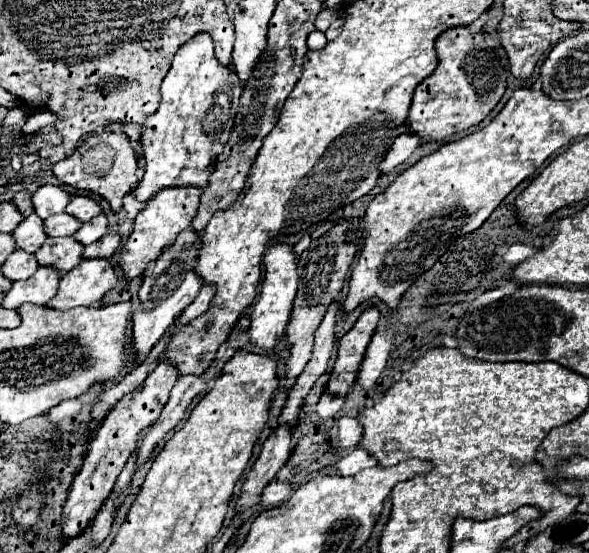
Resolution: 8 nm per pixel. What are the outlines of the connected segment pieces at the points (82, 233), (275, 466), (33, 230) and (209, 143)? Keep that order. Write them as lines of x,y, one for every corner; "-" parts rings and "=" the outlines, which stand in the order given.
99,213
97,217
93,217
89,223
83,223
81,229
75,233
75,239
81,241
83,245
89,245
93,241
97,241
99,237
103,237
109,231
109,223
107,223
107,215
=
279,425
277,429
273,429
269,439
263,443
261,455
257,457
253,469
247,473
247,479
243,483
241,497
237,503
237,513
255,505
259,501
263,487
285,465
285,461
289,459
289,451
291,451
289,445
291,445
295,429
297,429
297,425
=
31,213
13,231
13,237
21,249
25,249
27,253
35,253
47,241
47,233
43,229
43,219
39,215
=
197,33
175,53
173,65
161,83
159,109
143,123
141,147
145,173
135,189
139,201
151,199
165,187
207,187
209,183
215,159
231,133
243,89
233,65
221,65
213,47
209,33

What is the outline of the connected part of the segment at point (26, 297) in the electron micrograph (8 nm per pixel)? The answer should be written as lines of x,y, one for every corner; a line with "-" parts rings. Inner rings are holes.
39,267
33,277
27,281
13,283
11,291
3,299
3,307
17,309
23,303
35,303
35,305
47,305
59,287
61,273
51,267

